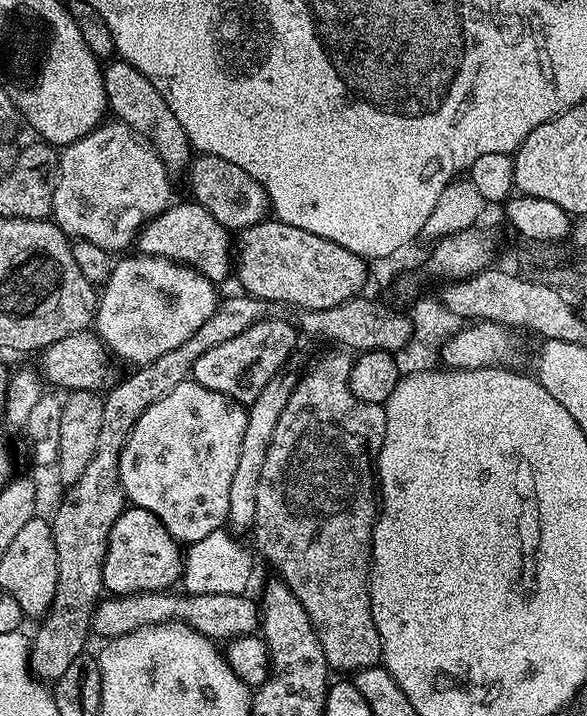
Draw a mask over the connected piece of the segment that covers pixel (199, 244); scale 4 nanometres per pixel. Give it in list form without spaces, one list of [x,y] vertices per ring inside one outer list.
[[[173,202],[162,214],[148,221],[140,229],[139,251],[145,256],[161,256],[186,264],[213,282],[231,277],[234,272],[234,240],[229,229],[224,228],[222,222],[210,214],[210,210],[195,202],[187,203]]]

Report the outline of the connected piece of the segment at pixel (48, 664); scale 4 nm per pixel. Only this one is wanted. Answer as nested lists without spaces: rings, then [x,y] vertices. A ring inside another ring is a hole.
[[[247,294],[239,295],[228,296],[225,300],[223,297],[217,303],[214,314],[210,314],[210,318],[206,318],[206,322],[202,322],[202,326],[198,326],[198,330],[194,330],[182,346],[174,346],[174,350],[162,354],[162,358],[154,358],[154,362],[139,365],[129,371],[132,373],[125,380],[124,377],[117,379],[107,389],[103,397],[102,434],[98,434],[98,450],[94,450],[90,466],[82,470],[82,478],[70,485],[65,491],[68,493],[64,501],[50,516],[54,546],[58,550],[58,586],[54,590],[54,602],[48,607],[48,615],[39,621],[40,629],[36,637],[33,635],[30,640],[28,662],[37,680],[55,682],[66,674],[74,658],[85,655],[87,648],[84,647],[92,632],[92,615],[105,591],[102,566],[108,535],[126,507],[124,492],[120,489],[120,455],[130,430],[134,430],[134,422],[138,422],[138,418],[142,418],[142,414],[146,414],[158,398],[166,398],[174,386],[189,379],[194,362],[198,362],[206,350],[214,350],[214,346],[222,346],[222,342],[242,334],[242,330],[269,319],[269,301]]]

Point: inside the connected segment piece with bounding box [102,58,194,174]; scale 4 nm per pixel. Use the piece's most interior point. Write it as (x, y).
(131, 97)

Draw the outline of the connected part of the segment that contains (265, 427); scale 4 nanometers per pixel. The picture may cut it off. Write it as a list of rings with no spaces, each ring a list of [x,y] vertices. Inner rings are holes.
[[[288,371],[276,372],[274,378],[270,378],[270,382],[266,382],[262,394],[258,394],[258,398],[252,404],[247,405],[248,425],[246,426],[246,434],[242,438],[242,454],[238,454],[238,467],[234,470],[233,480],[230,481],[228,524],[237,533],[244,532],[247,528],[249,531],[256,522],[258,478],[262,478],[262,465],[266,462],[266,450],[270,446],[270,438],[274,438],[274,426],[278,426],[278,418],[282,414],[298,379],[297,373]]]

